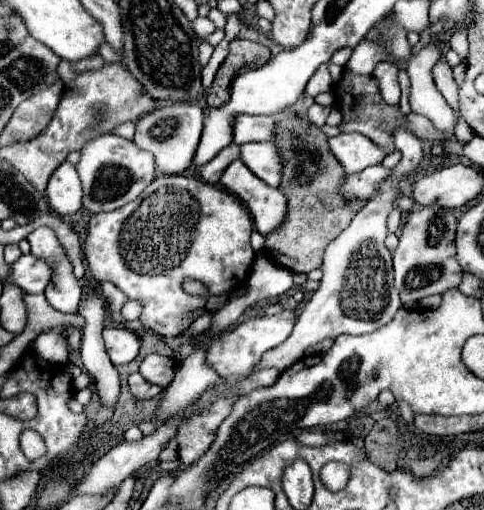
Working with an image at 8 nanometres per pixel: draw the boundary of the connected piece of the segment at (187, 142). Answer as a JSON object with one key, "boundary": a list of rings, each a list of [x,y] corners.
{"boundary":[[[180,102],[180,104],[160,106],[136,122],[134,142],[142,150],[148,150],[154,154],[156,172],[170,174],[170,176],[184,174],[192,166],[192,160],[196,154],[196,148],[202,136],[202,120],[204,120],[204,112],[196,104]]]}

